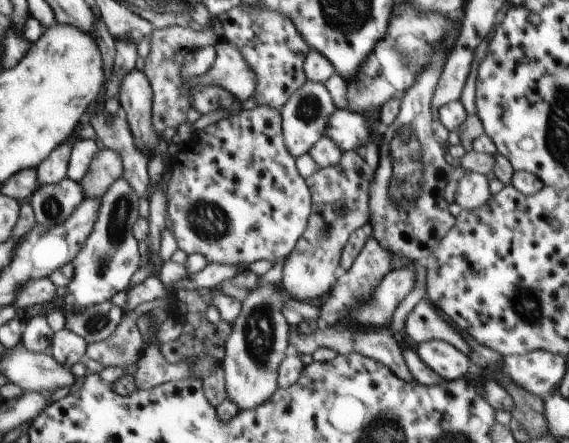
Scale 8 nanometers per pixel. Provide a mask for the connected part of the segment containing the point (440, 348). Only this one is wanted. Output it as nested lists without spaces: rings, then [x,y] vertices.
[[[443,340],[420,343],[416,352],[427,367],[447,382],[467,375],[473,366],[469,356]]]

